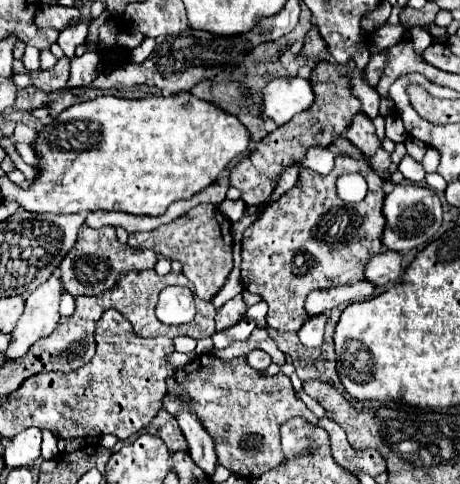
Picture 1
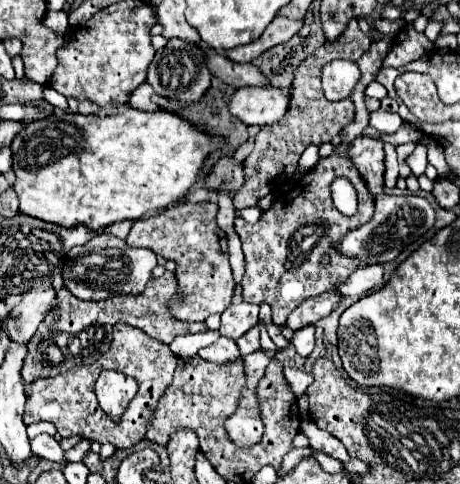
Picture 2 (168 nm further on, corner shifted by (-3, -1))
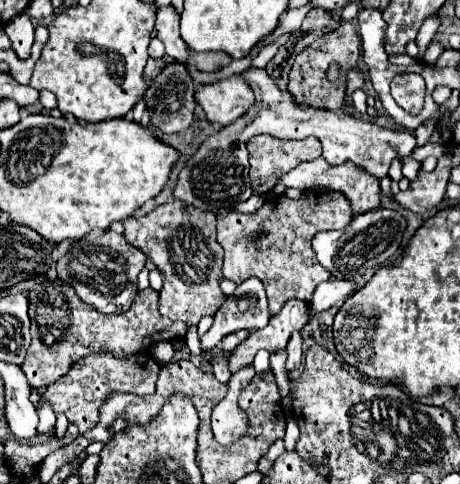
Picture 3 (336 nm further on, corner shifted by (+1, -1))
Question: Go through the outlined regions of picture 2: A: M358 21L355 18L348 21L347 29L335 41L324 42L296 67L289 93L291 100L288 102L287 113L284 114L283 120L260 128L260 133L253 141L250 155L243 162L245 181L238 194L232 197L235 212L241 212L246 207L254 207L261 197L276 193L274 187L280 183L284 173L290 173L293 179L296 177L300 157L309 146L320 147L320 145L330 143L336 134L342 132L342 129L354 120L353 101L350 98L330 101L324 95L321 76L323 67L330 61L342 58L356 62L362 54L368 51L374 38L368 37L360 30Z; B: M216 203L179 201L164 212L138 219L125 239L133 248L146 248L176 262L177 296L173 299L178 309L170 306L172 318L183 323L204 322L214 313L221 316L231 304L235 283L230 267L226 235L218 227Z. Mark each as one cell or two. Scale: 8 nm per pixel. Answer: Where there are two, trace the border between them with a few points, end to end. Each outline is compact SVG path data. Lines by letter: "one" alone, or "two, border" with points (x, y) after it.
A: one
B: one

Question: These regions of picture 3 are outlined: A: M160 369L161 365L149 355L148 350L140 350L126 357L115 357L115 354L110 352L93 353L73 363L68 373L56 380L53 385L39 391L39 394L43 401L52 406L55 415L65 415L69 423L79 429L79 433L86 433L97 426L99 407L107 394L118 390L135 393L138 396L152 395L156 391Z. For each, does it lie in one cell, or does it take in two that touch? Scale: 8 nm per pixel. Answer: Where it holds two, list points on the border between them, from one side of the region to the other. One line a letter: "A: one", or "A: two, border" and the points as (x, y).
A: one

